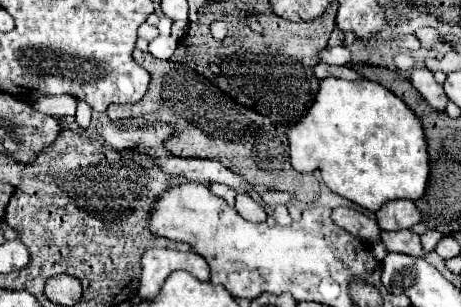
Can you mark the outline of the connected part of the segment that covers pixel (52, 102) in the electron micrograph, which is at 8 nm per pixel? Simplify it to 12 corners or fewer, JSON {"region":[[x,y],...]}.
{"region":[[47,95],[33,103],[45,115],[75,115],[69,95]]}

